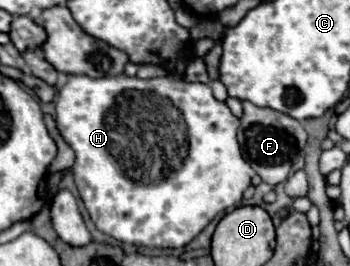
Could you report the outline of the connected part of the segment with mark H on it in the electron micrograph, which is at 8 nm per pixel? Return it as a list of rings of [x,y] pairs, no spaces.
[[[68,75],[68,81],[60,87],[58,91],[58,101],[56,101],[56,127],[64,141],[74,149],[76,161],[72,165],[72,175],[78,185],[80,197],[90,213],[90,219],[94,225],[112,235],[118,241],[132,243],[138,247],[148,247],[148,249],[178,249],[186,247],[220,211],[228,207],[238,207],[242,203],[242,193],[250,187],[250,179],[254,177],[254,169],[248,165],[248,159],[243,155],[242,148],[236,141],[236,131],[240,127],[240,121],[232,115],[226,103],[214,99],[212,89],[204,83],[188,83],[172,77],[154,77],[154,79],[138,79],[138,77],[128,77],[128,75],[118,75],[118,77],[100,77],[100,79],[90,79],[88,75]]]

